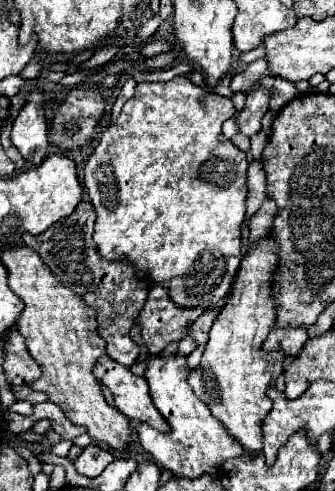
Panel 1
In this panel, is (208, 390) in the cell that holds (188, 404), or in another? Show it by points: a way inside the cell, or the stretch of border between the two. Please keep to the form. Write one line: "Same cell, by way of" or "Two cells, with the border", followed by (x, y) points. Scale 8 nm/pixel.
Two cells, with the border (191, 369), (188, 376), (188, 384), (192, 387), (194, 394), (204, 404), (208, 405), (212, 414), (228, 429), (233, 439), (242, 444), (245, 451)

